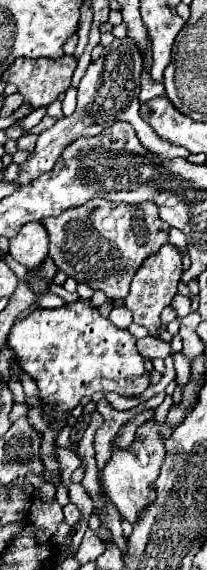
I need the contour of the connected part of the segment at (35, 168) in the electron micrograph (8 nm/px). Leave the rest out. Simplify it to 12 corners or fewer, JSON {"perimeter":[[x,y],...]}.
{"perimeter":[[115,38],[79,82],[75,112],[39,134],[17,180],[53,170],[81,136],[125,120],[149,152],[187,158],[141,120],[143,56]]}

